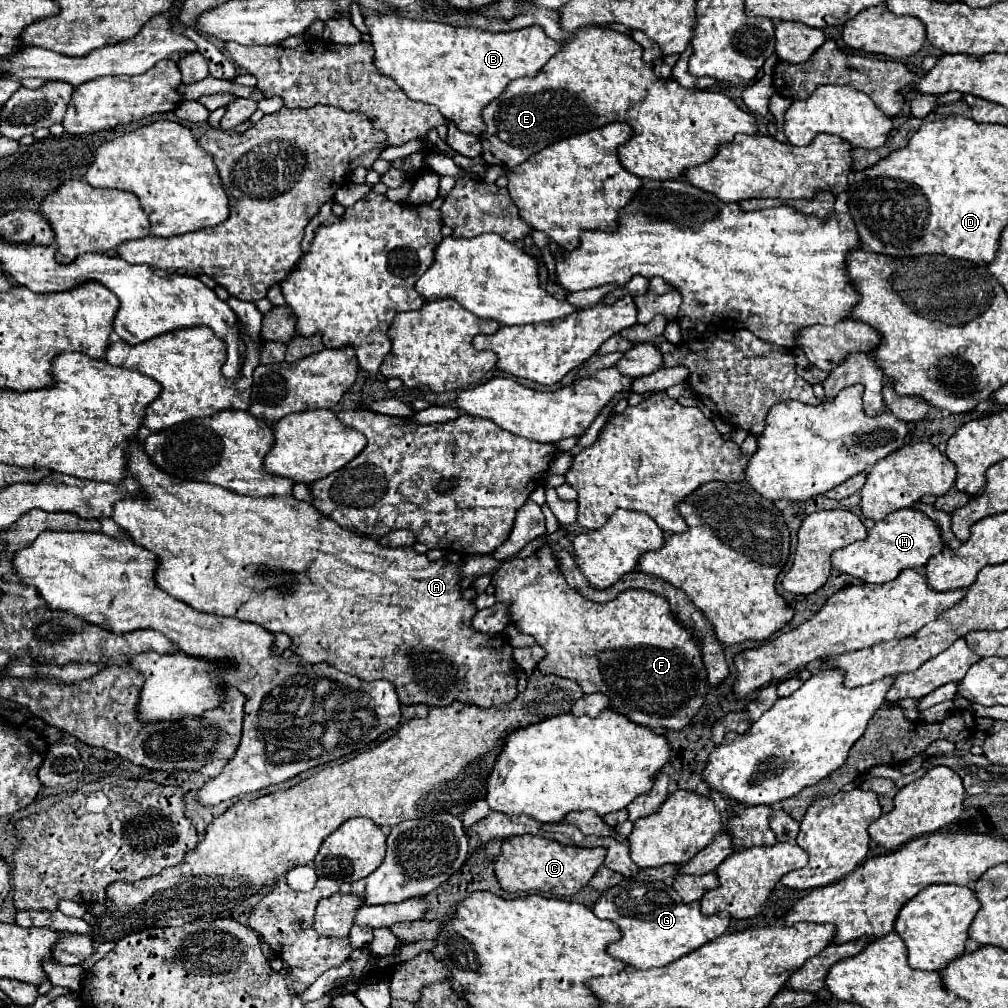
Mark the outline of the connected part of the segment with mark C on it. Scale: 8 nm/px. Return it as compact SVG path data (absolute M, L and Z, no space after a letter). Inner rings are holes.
M513 835L501 845L501 855L495 861L495 877L503 891L509 893L529 893L537 891L553 897L571 897L583 889L595 871L605 861L605 849L585 849L575 845L561 845L537 835Z

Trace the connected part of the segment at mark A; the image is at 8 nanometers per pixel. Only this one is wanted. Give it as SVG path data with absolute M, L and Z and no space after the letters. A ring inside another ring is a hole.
M133 441L133 445L129 445L129 465L127 467L129 467L129 473L141 483L145 499L141 499L141 497L139 499L123 499L123 501L115 503L113 521L127 535L131 535L131 539L137 545L141 545L157 555L159 567L157 567L155 581L171 597L185 601L187 605L191 605L193 609L197 609L201 613L213 613L213 615L221 615L221 617L237 617L239 621L257 623L271 633L287 633L293 639L291 651L295 655L299 655L305 663L311 663L311 665L329 663L335 669L349 673L349 675L355 675L363 681L377 681L377 679L391 681L397 687L401 703L405 703L405 705L423 703L427 707L437 707L437 705L447 707L453 701L461 701L461 703L469 703L469 705L485 709L485 707L509 703L517 695L515 669L519 665L513 661L513 647L509 647L507 637L479 633L471 627L471 619L475 617L475 613L479 609L475 605L471 605L471 601L461 597L461 575L457 575L461 561L451 563L445 557L439 561L429 561L427 555L415 553L413 547L409 547L409 549L383 547L375 539L361 537L353 531L345 531L341 525L333 523L333 519L327 519L325 515L321 515L311 503L299 501L295 497L259 497L259 499L255 499L255 497L245 497L245 495L233 493L233 491L223 489L219 485L181 481L181 479L171 477L163 471L157 471L153 461L143 451L143 445L139 445L135 441Z

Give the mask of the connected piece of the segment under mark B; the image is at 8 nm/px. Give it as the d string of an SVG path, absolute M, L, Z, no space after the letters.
M395 13L365 17L365 25L373 39L375 67L383 75L391 77L407 93L409 99L435 105L447 121L455 123L455 127L465 133L473 133L475 137L479 137L485 131L485 121L481 117L481 111L491 101L499 99L501 91L505 91L505 87L513 79L535 77L541 71L541 67L547 63L547 59L557 55L557 51L561 51L561 45L549 39L545 31L537 25L517 29L517 31L489 33L477 27L455 27L455 25L437 23L437 21L405 19Z

